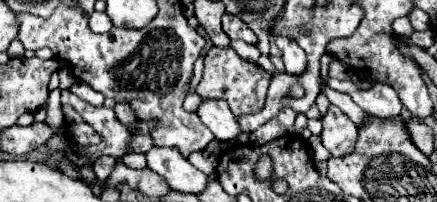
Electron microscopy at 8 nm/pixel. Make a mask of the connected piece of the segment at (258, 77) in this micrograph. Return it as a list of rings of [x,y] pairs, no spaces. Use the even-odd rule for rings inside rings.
[[[212,45],[204,57],[204,75],[202,75],[202,81],[198,83],[196,93],[200,97],[212,95],[212,97],[226,99],[234,115],[244,115],[244,113],[260,111],[264,107],[270,79],[272,79],[272,73],[264,71],[256,63],[242,59],[232,47],[214,47]]]

